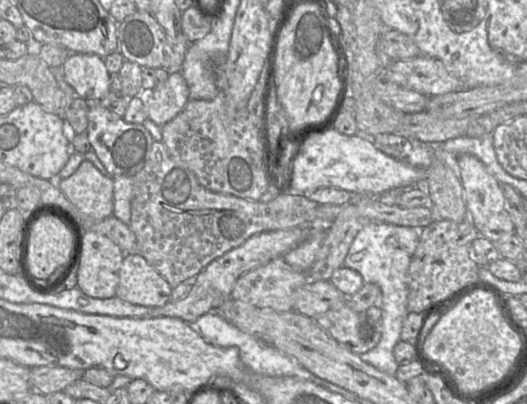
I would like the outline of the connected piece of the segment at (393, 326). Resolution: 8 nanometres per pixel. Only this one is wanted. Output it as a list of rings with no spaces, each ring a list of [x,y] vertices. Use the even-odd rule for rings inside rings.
[[[364,221],[344,259],[343,265],[357,271],[364,283],[376,284],[381,290],[381,298],[375,303],[381,310],[381,338],[374,348],[360,354],[360,357],[364,362],[389,375],[395,375],[399,366],[393,349],[400,340],[402,324],[409,313],[407,272],[419,242],[419,230],[380,221]]]

